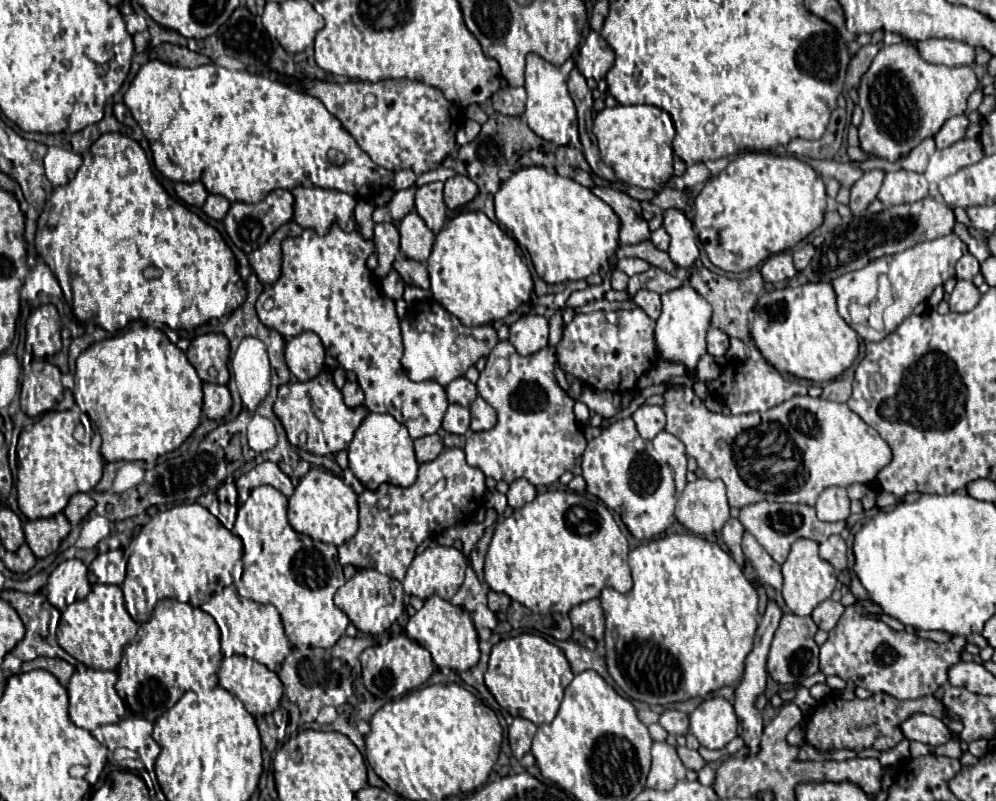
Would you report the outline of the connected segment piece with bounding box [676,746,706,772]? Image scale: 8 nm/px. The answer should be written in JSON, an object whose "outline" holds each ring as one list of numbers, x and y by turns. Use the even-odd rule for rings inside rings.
{"outline":[[678,746,676,750,678,750,678,756,680,756,680,760,684,762,684,766,690,768,690,770,696,770,696,772,698,772,698,770,706,764,696,750,690,750,690,748,686,748,686,746]]}

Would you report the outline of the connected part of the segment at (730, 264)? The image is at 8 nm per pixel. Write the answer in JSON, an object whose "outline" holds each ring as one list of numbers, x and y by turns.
{"outline":[[746,152,746,154,738,154,728,166,726,170,722,170,718,176,710,178,704,188,700,190,700,194,696,196,694,200,694,208,696,208,696,216,694,216,694,228,698,230,698,238,710,258,710,262,722,270,728,270,728,272,744,272,744,270,750,270,754,266,758,266,762,260,766,260,768,256,776,254,776,252,782,252,782,250,788,250,792,246,796,246,802,238,806,238,810,232,814,232,822,220,824,220,824,210,826,210,826,188,824,188,824,180,814,172,814,168,794,156,772,156,772,154,754,154,754,152]]}

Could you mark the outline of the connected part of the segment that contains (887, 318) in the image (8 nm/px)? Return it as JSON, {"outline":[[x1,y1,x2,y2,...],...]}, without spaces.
{"outline":[[948,234,948,236,942,236,942,238,936,238,936,240,930,240,930,242,924,242,924,244,918,244,914,248,908,248,896,256,892,256,892,262,888,264,888,278,890,278,890,284,892,284,892,296,894,296,894,304,888,306,884,310,884,326,886,330,884,332,878,332,870,326,864,326,864,324,854,324,852,328,864,338,864,340,870,340,870,342,878,342,882,340,888,332,892,332,898,324,900,324,900,298,906,298,906,302,910,304,910,308,914,308,914,302,920,304,924,302,932,290,936,286,942,286,948,278,952,278,956,272,954,272,954,266,956,262,966,254,966,244,956,236,956,234]]}

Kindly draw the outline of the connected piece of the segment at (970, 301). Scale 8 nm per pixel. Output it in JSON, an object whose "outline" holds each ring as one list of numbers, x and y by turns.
{"outline":[[958,280,954,292,950,294,948,304,950,304,952,312,968,312,968,310,972,310,978,304,978,300,980,300,978,288,972,282]]}

